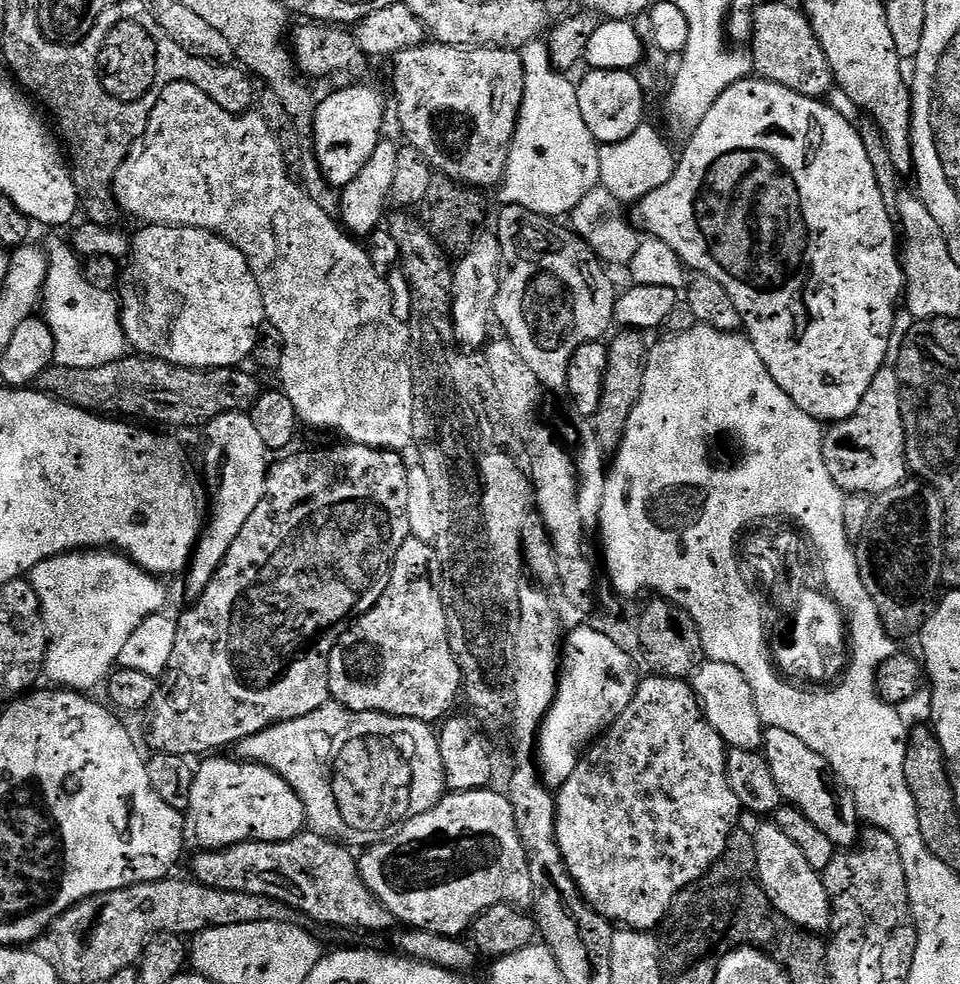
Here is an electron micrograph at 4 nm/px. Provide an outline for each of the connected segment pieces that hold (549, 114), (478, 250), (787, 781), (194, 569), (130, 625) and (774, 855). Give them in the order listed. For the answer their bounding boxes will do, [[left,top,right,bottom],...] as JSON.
[[499,39,601,218],[452,239,502,346],[766,727,862,850],[183,412,270,602],[30,550,168,690],[754,823,834,934]]

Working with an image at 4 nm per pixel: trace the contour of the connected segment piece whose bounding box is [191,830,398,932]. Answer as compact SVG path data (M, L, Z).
M308 830L289 840L248 840L245 844L235 844L229 848L200 850L192 864L191 875L199 883L211 888L284 899L293 909L301 908L306 915L324 924L380 932L392 923L397 923L398 917L368 888L367 881L361 875L359 859L352 855L354 852L351 847Z

